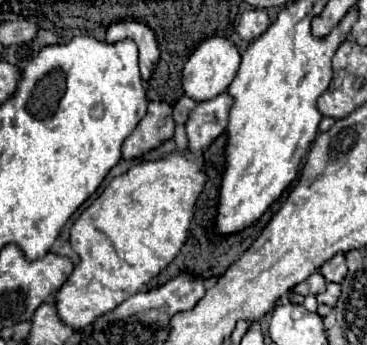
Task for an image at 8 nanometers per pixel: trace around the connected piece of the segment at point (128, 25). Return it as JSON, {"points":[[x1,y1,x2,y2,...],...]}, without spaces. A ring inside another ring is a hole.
{"points":[[125,20,125,22,117,22,113,26,109,26,105,42,107,44,115,44,121,40,133,40,139,48,139,68,141,68,141,78,149,80,157,60,159,60,159,46,155,40,155,34,137,20]]}

